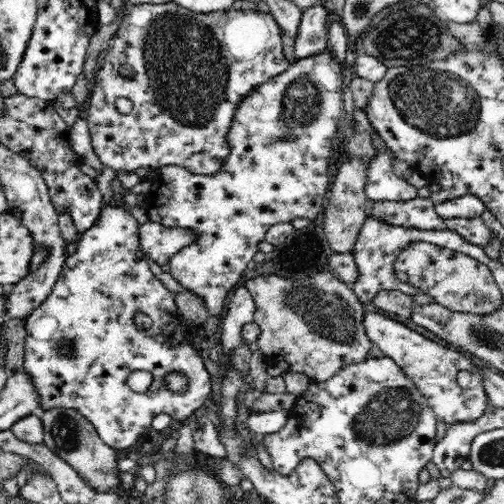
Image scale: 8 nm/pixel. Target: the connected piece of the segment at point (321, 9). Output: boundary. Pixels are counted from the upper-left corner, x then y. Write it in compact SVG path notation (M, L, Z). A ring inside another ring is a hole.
M324 5L304 9L293 48L293 55L296 58L310 58L329 48L326 22L330 13L332 12Z

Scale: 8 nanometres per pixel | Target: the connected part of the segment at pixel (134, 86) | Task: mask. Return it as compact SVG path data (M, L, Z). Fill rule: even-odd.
M174 1L164 3L163 5L138 5L132 6L127 4L126 10L120 28L116 32L116 36L108 41L110 52L104 51L104 64L98 72L96 78L96 86L92 90L90 96L90 108L88 108L87 124L90 126L91 142L94 144L94 151L98 154L98 159L102 160L102 164L114 169L116 173L120 171L132 172L138 168L146 168L149 170L160 169L164 166L180 166L185 170L191 171L192 174L212 175L219 172L226 162L228 154L230 154L230 145L226 141L226 134L234 122L236 110L239 109L243 100L248 97L260 85L266 84L272 78L280 76L286 72L289 67L289 60L283 53L283 31L278 22L275 21L274 15L271 13L262 13L256 10L236 10L229 8L226 11L216 11L208 14L188 10ZM124 97L132 101L133 110L129 115L122 115L116 108L116 99Z

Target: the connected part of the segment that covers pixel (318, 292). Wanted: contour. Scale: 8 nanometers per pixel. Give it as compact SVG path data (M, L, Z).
M329 269L318 270L311 277L300 280L274 273L259 275L247 280L244 286L252 293L256 305L253 322L261 330L256 339L257 350L268 356L272 364L284 360L292 366L292 372L302 372L312 382L320 383L333 378L345 364L364 362L368 358L372 343L363 325L366 312L362 302L350 285L336 278Z

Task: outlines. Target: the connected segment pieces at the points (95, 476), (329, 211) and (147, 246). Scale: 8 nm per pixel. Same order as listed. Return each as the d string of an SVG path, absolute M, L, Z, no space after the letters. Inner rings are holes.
M54 408L47 412L40 411L39 415L44 427L44 444L62 458L74 470L78 470L80 477L86 478L94 488L108 490L112 486L118 486L120 480L116 476L116 451L108 446L98 434L95 426L86 417L82 417L77 410Z
M349 156L348 162L340 166L330 190L327 191L326 203L322 208L325 214L323 227L328 245L333 252L342 252L343 254L354 252L354 244L360 236L359 230L370 210L370 200L364 192L367 182L367 166L366 162L362 162L360 158Z
M150 220L139 226L141 250L160 266L169 264L172 255L196 242L196 238L198 235L189 229L173 229Z

